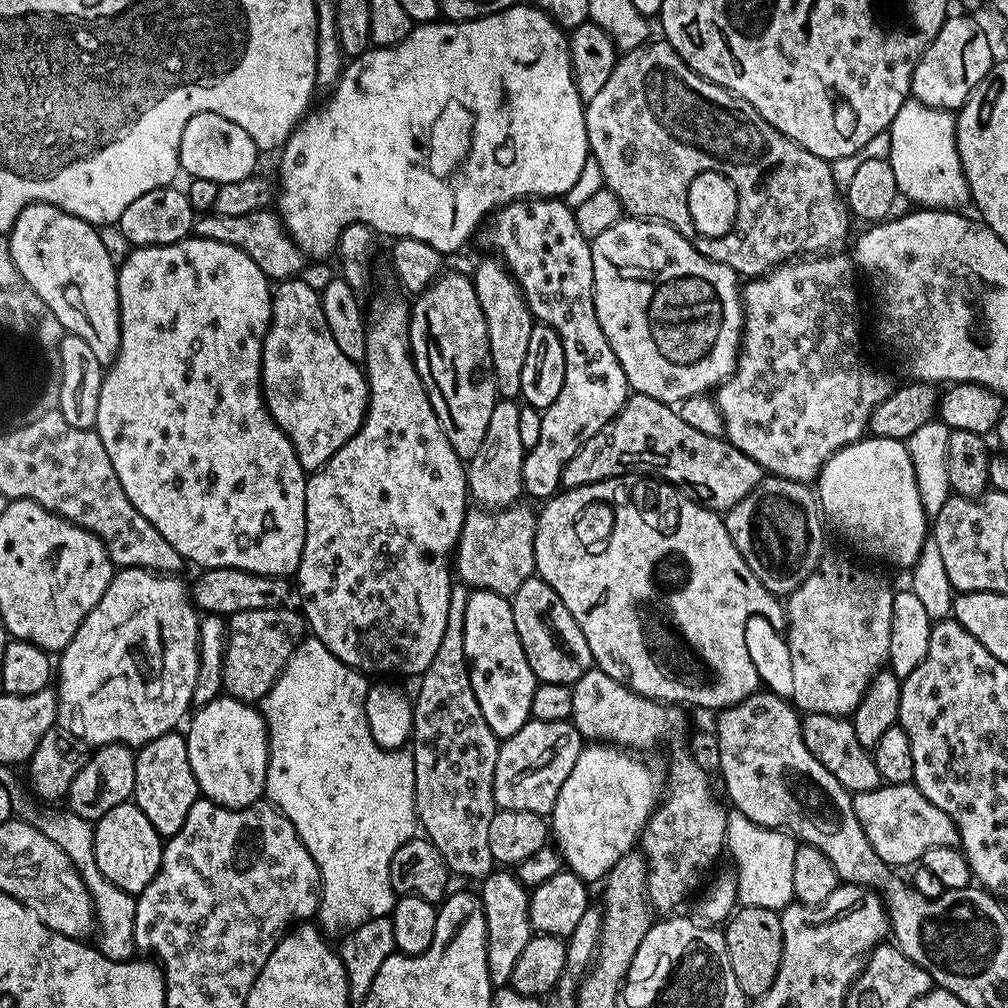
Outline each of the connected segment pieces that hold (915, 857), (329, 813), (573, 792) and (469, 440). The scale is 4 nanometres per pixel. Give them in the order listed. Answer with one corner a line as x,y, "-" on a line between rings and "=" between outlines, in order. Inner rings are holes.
915,783
884,784
869,792
857,792
852,797
852,805
862,830
866,830
866,838
870,838
870,846
874,846
874,854
889,866
915,865
930,846
953,846
957,843
958,833
946,810
938,810
934,802
918,791
=
305,638
300,641
294,654
290,654
290,662
286,662
282,674
258,704
260,715
264,717
268,727
268,773
264,783
264,796
267,803
275,806
292,823
298,838
302,838
302,846
310,850
310,858
314,858
318,866
321,882
318,927
328,938
333,938
332,936
343,938
349,932
358,930
358,926
391,913
398,897
390,886
390,858
394,858
394,850
398,850
398,846
413,839
418,832
416,803
414,802
414,758
411,751
389,750
378,746
378,742
374,742
370,734
370,726
366,722
366,710
364,709
364,699
370,684
369,681
364,680
367,680
365,673
357,672
355,668
343,664
334,654
330,654
330,650
326,650
321,640
=
589,743
581,747
578,762
574,762
574,770
570,770
570,778
566,778
566,782
562,782
562,790
558,790
558,798
550,813
550,836
560,854
563,867
578,874
578,878
585,882
603,881
614,862
637,847
646,822
662,799
666,788
665,773
661,769
659,772
651,768
640,756
643,755
615,744
=
448,272
436,277
423,292
411,301
408,317
408,343
412,345
412,360
422,378
422,386
434,406
434,414
442,426
442,434
454,446
454,454
467,462
478,454
482,437
490,423
490,413
498,399
494,362
490,362
490,338
486,334
486,318
482,318
482,306
476,297
471,275

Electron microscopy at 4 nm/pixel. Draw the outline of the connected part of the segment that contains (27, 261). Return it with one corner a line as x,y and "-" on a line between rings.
31,204
22,210
22,214
18,214
6,239
18,274
22,274
35,294
42,298
46,306
50,306
50,310
54,310
54,318
58,318
65,333
82,338
82,342
90,346
94,358
98,358
102,366
107,366
120,349
120,303
116,285
118,264
115,259
112,261
103,238
96,232
99,232
97,225
87,224
74,214
66,214
66,210
58,206

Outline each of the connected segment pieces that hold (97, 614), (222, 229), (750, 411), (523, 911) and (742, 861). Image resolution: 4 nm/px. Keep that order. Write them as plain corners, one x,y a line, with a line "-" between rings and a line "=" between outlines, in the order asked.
121,568
113,575
106,594
98,598
94,610
86,614
82,626
78,626
74,638
58,656
56,722
69,736
91,746
143,746
173,731
176,723
189,715
200,665
202,616
192,603
189,585
180,578
176,574
150,572
147,568
=
213,210
195,217
194,232
201,240
226,242
226,246
238,246
238,250
254,258
262,274
266,274
272,282
299,277
306,265
304,252
297,244
292,243
288,231
282,226
277,213
272,210
250,214
218,214
=
812,254
807,258
796,258
787,264
779,264
771,272
759,278
752,278
742,288
742,311
744,313
744,331
740,341
740,356
736,359
736,369
729,380
715,389
716,408
724,419
724,432
728,443
734,445
742,454
754,458
758,467
765,473
781,476
787,480
797,480
803,484
815,481
820,468
838,450
842,450
855,440
863,440
868,432
870,414
892,392
894,381
884,372
871,368
860,353
860,292
856,289
858,269
853,257
844,254
=
494,870
478,884
478,895
486,914
486,966
493,989
503,988
514,974
514,966
534,935
530,922
529,889
508,870
=
729,811
726,822
726,838
724,839
727,855
732,855
732,864
737,884
737,901
746,908
765,908
780,912
788,904
796,900
794,894
794,854
798,847
795,836
779,828
758,826
758,822
750,822
746,814

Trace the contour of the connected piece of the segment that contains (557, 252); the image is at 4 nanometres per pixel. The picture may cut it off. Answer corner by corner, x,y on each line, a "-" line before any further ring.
525,198
503,204
489,215
486,223
479,229
479,239
484,239
492,248
497,248
499,259
512,273
522,294
532,311
533,321
550,326
562,342
566,354
566,378
562,382
562,394
556,401
543,409
540,417
538,446
527,449
522,466
525,493
530,497
551,498
561,487
562,470
584,441
594,438
602,426
606,426
622,410
628,401
630,389
628,379
614,354
602,326
598,326
598,314
594,306
594,262
590,241
578,230
575,211
564,205
560,198

